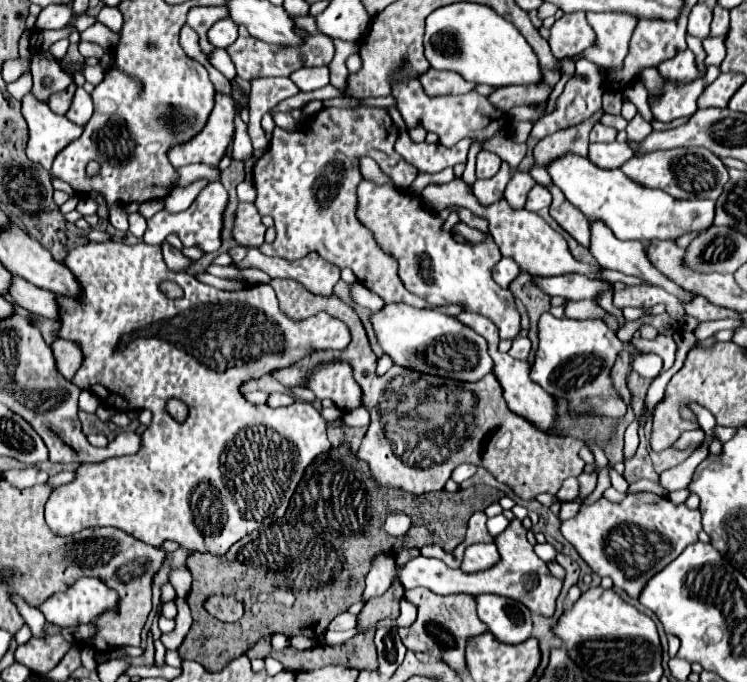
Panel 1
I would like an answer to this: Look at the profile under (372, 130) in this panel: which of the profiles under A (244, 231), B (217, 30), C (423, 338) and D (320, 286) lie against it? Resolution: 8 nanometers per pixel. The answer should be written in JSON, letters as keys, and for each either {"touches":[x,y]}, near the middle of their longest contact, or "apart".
{"A":{"touches":[257,210]},"B":"apart","C":{"touches":[408,305]},"D":{"touches":[321,256]}}

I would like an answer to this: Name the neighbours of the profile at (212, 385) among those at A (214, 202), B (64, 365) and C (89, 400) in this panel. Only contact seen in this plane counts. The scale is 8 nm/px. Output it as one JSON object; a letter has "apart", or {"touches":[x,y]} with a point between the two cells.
{"A":{"touches":[150,244]},"B":{"touches":[81,352]},"C":{"touches":[94,394]}}

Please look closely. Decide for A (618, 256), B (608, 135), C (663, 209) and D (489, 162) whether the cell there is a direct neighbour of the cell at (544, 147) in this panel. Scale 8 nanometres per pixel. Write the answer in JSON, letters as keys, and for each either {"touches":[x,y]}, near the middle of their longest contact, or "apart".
{"A":"apart","B":{"touches":[590,131]},"C":{"touches":[564,154]},"D":"apart"}

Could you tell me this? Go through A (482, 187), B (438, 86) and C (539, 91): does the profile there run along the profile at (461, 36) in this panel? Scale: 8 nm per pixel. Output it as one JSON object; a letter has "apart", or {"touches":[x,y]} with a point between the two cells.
{"A":"apart","B":{"touches":[456,73]},"C":{"touches":[519,85]}}

